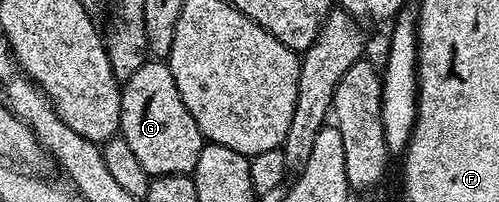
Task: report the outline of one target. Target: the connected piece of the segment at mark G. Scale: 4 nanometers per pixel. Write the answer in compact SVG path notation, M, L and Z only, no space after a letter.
M145 61L144 66L123 83L120 92L119 137L130 144L138 164L146 168L149 176L191 175L195 171L206 140L198 124L194 124L194 116L190 116L190 112L186 112L186 104L182 104L178 84L174 84L172 69L167 61Z

